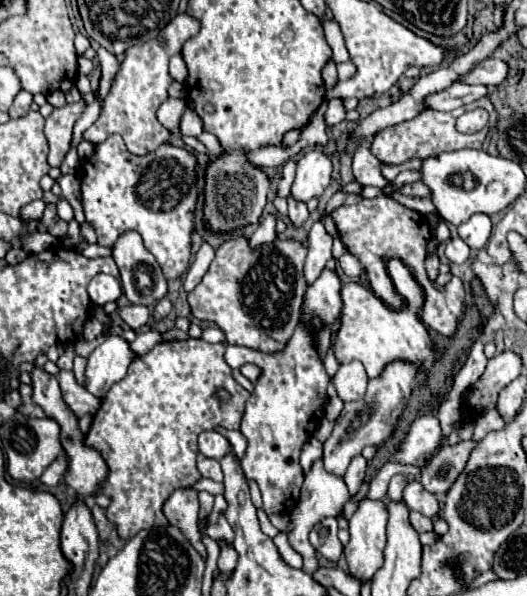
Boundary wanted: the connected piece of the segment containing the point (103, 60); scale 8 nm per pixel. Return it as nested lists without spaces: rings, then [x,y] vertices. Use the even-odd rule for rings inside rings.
[[[104,47],[98,49],[98,59],[100,59],[100,69],[102,69],[102,77],[100,77],[100,97],[98,99],[100,99],[100,105],[102,105],[104,103],[104,97],[106,97],[106,89],[110,89],[112,81],[120,73],[120,63]]]

